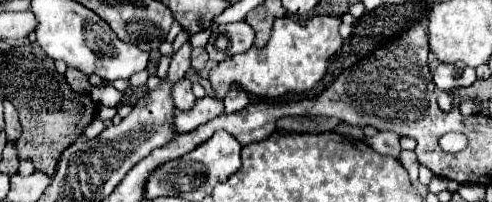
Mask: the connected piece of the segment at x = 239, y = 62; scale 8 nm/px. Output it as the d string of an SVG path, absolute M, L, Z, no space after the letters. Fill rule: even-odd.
M287 17L277 19L273 23L271 39L263 49L251 47L247 53L233 55L211 71L209 81L217 99L223 99L233 85L263 97L281 97L291 91L303 93L313 89L325 77L331 55L335 55L343 45L339 25L339 17L313 17L305 25Z

